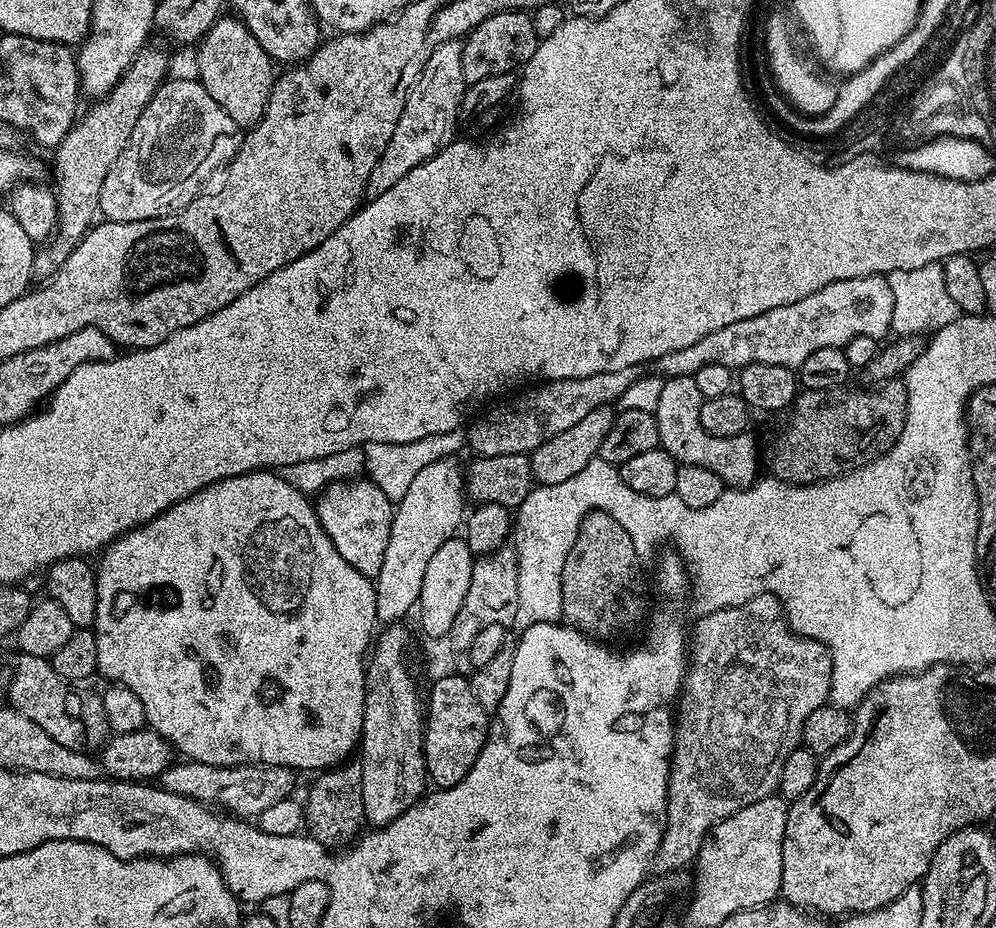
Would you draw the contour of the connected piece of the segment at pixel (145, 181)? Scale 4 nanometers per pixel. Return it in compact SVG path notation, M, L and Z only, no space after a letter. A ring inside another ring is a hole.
M165 79L146 110L142 110L127 146L120 151L114 166L110 166L106 182L102 182L99 215L114 222L138 222L184 209L204 180L204 172L196 168L196 163L200 160L202 167L212 168L219 160L231 161L240 147L241 136L242 130L234 118L206 94L199 79ZM176 143L196 144L200 156L188 152L172 164L172 147Z

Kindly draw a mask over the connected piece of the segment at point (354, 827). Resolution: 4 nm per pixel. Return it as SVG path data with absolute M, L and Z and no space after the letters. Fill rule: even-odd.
M345 762L321 771L317 776L320 777L308 792L308 805L302 808L302 816L306 828L308 824L312 831L311 839L329 850L336 850L347 845L366 824L362 806L362 766L359 762Z

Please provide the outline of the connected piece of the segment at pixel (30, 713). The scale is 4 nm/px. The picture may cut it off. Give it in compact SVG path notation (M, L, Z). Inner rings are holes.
M26 655L19 659L8 682L7 707L30 718L30 722L46 730L46 734L66 746L66 750L92 754L103 748L110 739L110 729L101 693L87 692L84 689L87 687L64 680L58 670L54 670L51 659Z

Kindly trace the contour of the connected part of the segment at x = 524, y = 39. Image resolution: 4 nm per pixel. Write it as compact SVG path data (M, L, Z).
M527 11L499 12L473 28L463 41L461 50L462 74L467 85L494 78L494 74L515 73L528 63L541 39L534 34L534 22Z

